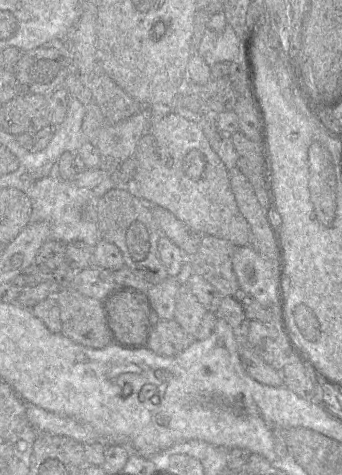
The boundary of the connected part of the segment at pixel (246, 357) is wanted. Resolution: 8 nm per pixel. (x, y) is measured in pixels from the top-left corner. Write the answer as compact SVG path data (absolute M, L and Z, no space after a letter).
M240 341L239 357L245 371L262 384L272 387L283 386L282 370L276 370L267 364L253 350L253 347L244 341Z

